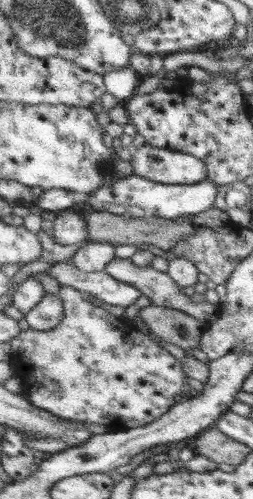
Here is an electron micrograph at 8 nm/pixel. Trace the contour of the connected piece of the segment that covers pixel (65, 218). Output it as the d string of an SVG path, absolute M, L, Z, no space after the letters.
M71 209L58 213L53 222L53 238L61 246L87 243L89 241L87 219Z

